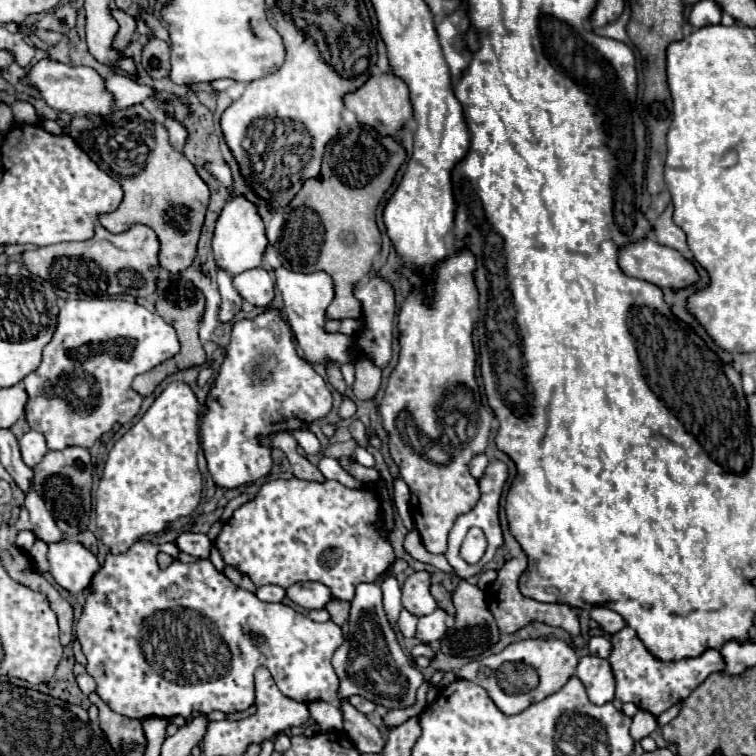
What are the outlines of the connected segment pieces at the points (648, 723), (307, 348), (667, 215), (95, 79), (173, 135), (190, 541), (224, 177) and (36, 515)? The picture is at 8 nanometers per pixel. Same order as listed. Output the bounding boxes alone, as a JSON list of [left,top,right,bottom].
[[631,710,659,740],[275,268,357,364],[655,204,689,254],[25,60,115,116],[165,114,189,152],[177,532,211,558],[207,162,233,190],[23,486,63,544]]

